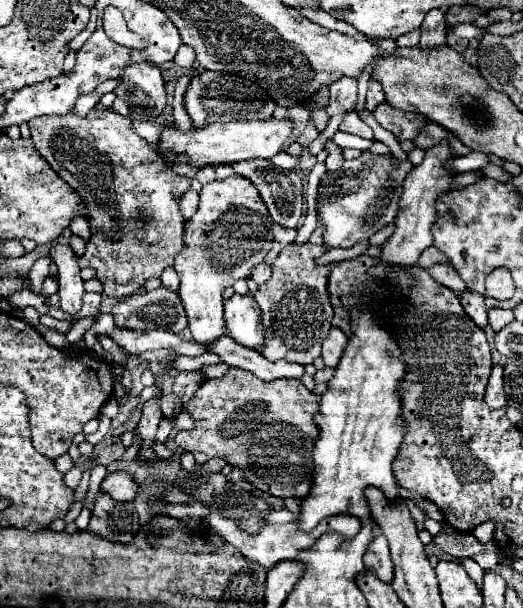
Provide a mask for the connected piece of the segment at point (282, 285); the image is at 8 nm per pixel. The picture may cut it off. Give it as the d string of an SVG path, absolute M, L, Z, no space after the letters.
M318 226L314 234L310 236L310 242L296 246L286 246L274 266L272 266L272 278L258 286L258 304L264 312L264 346L260 346L260 354L268 358L270 362L286 360L286 362L298 362L298 364L312 364L314 358L320 356L320 342L328 336L328 330L332 328L330 320L334 316L332 304L328 300L328 270L332 264L318 266L314 260L324 254L326 248L322 244L322 228Z

